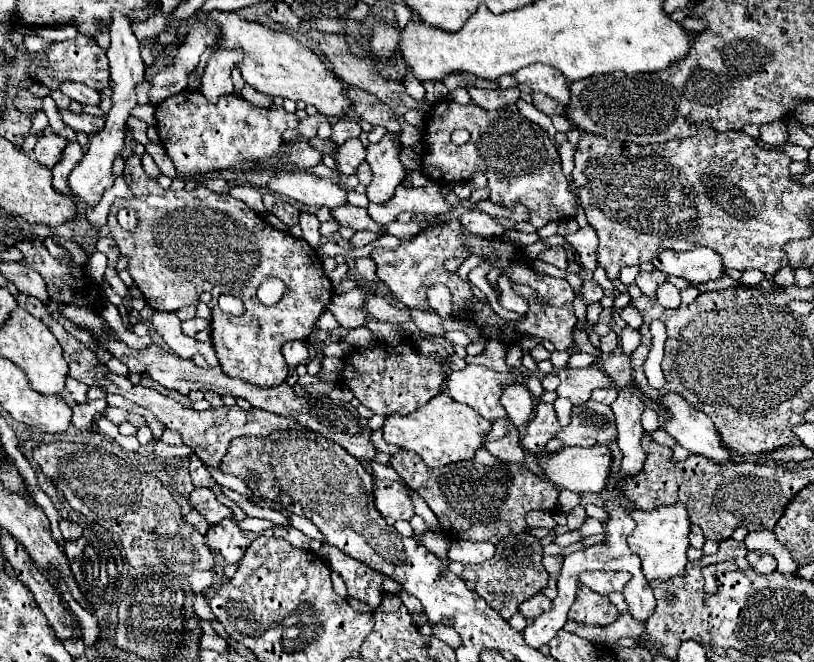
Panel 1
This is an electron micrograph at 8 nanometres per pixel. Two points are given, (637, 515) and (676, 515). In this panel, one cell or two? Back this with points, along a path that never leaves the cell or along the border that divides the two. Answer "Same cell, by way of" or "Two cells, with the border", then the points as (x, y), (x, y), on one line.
Same cell, by way of (656, 517)

